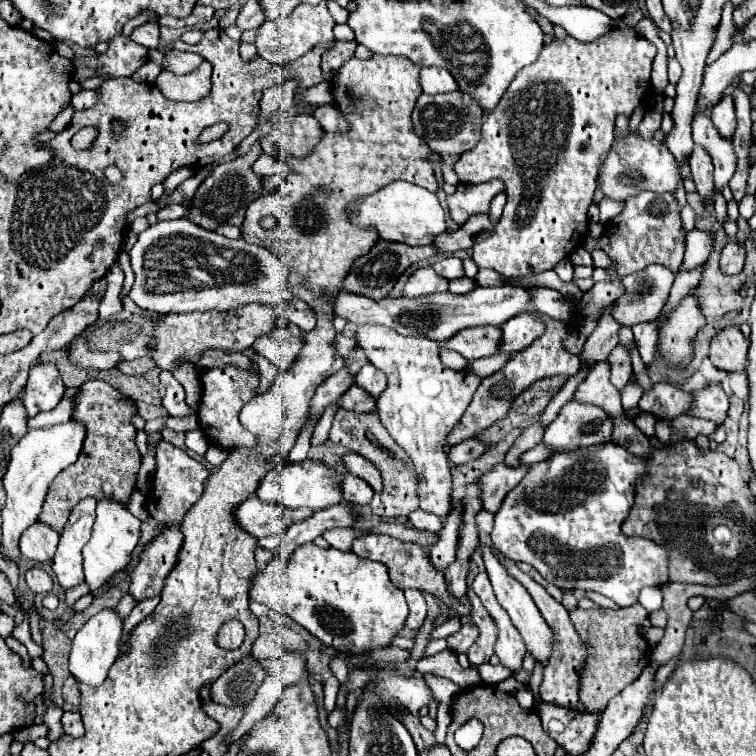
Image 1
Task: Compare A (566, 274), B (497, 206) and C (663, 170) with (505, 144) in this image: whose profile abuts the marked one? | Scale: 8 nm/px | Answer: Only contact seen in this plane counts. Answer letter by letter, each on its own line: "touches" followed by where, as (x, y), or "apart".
A: touches (559, 261)
B: touches (503, 208)
C: touches (602, 162)

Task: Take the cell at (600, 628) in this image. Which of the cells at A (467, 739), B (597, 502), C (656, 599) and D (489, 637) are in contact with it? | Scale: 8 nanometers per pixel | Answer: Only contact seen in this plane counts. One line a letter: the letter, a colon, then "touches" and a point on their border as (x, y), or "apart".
A: apart
B: touches (629, 606)
C: touches (643, 606)
D: apart

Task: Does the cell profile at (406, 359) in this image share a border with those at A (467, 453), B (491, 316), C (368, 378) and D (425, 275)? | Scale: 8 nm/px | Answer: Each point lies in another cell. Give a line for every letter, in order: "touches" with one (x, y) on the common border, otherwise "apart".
A: touches (447, 458)
B: touches (398, 333)
C: touches (384, 374)
D: apart

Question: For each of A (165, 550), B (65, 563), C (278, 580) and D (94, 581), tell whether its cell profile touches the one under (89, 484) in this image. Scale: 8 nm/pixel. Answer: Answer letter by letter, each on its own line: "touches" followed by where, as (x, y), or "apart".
A: apart
B: touches (74, 507)
C: apart
D: touches (114, 500)

